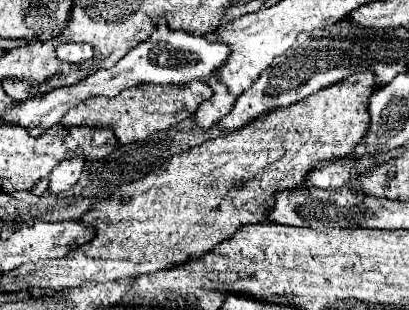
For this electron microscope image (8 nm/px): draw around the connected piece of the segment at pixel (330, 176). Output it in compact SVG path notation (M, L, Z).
M335 160L331 164L319 166L309 174L309 184L317 188L341 188L343 184L349 182L349 170L353 168L351 162Z

